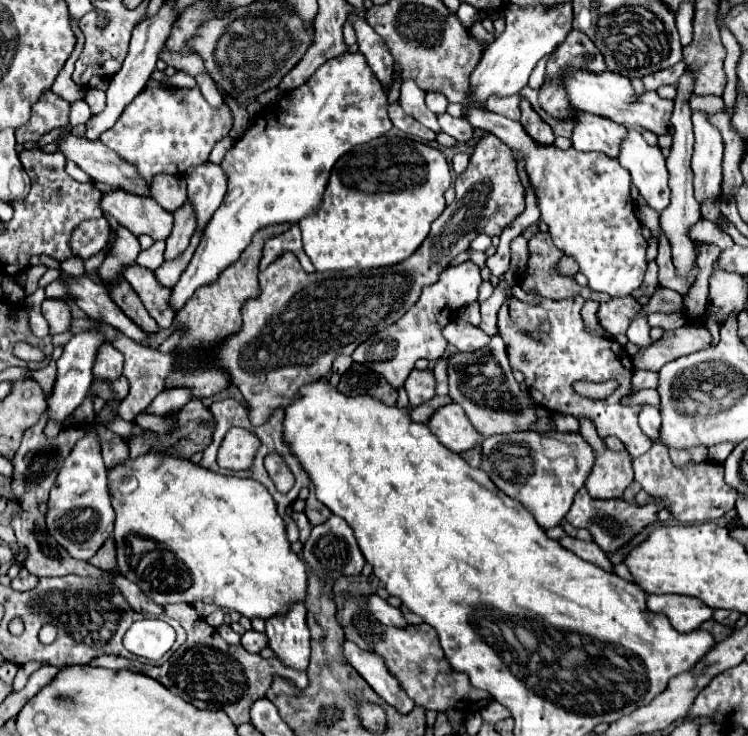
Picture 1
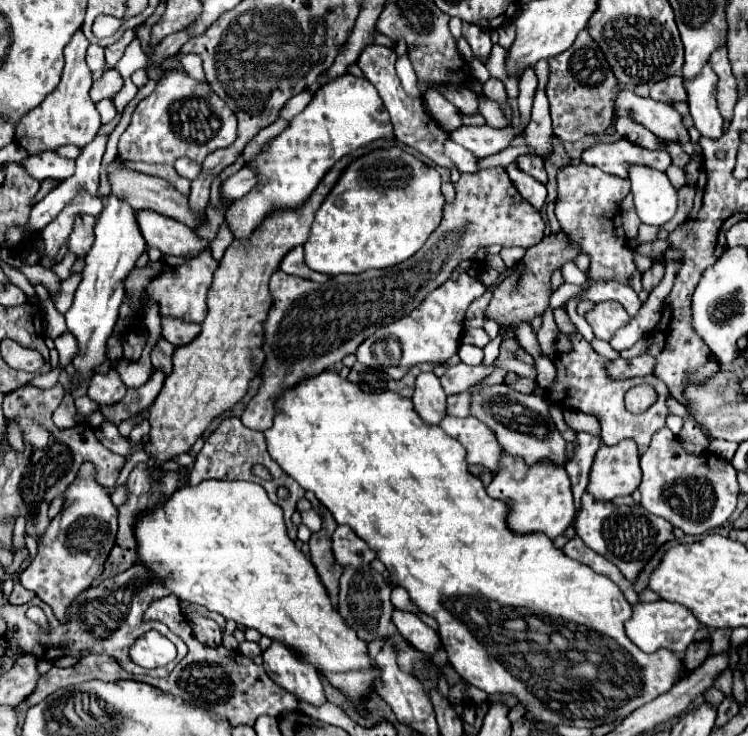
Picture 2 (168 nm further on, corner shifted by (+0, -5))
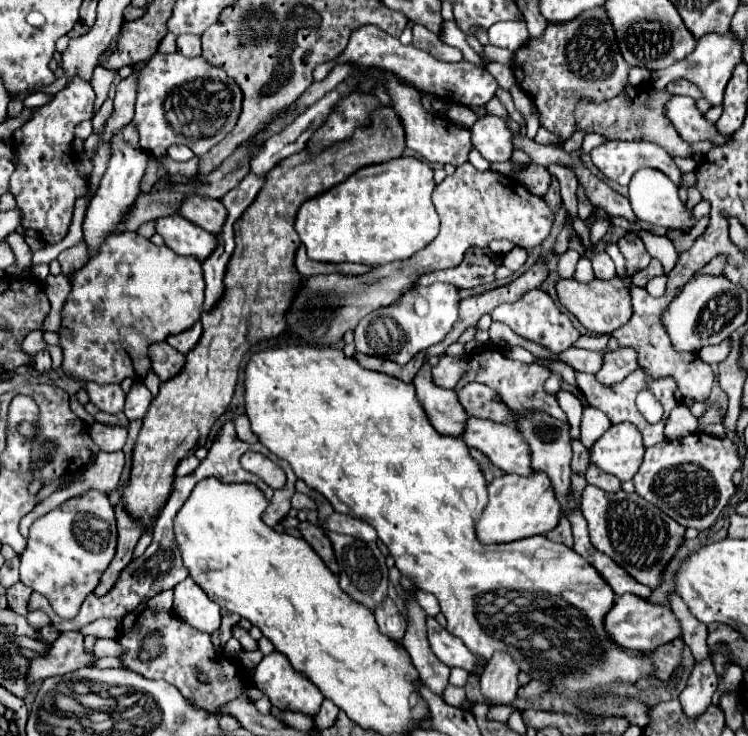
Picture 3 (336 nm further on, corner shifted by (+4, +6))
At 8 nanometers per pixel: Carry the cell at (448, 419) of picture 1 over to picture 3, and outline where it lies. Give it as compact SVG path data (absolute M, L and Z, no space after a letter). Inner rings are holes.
M469 418L465 434L461 436L469 448L481 450L497 468L507 474L531 476L531 448L515 426L497 424L493 420Z

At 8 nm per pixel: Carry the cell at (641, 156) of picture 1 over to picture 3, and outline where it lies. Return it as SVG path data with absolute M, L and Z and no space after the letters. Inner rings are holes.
M643 168L641 172L637 172L629 182L629 202L635 216L641 222L649 222L665 230L681 230L681 232L689 232L693 228L691 210L679 198L679 188L663 172L657 172L653 168Z

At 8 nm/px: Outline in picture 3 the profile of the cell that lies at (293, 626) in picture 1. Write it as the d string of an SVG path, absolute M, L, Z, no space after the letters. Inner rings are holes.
M273 652L259 662L259 666L255 668L253 686L257 690L261 690L271 700L273 706L283 708L283 710L291 710L291 712L301 712L311 718L319 712L321 702L323 702L321 692L317 692L317 688L313 688L313 684L309 684L309 680L305 680L301 674L293 672L289 660L285 656L281 656L281 652Z

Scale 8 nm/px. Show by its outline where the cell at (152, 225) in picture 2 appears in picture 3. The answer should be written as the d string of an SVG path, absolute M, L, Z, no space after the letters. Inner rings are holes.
M179 214L169 218L159 218L155 230L165 238L165 244L175 254L195 256L201 262L205 262L217 248L217 238L211 232L195 226L193 222L185 220Z

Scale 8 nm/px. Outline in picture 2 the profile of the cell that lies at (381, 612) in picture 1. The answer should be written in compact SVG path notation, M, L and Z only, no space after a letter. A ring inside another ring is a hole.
M395 609L393 611L393 625L419 651L425 651L425 653L433 655L433 651L439 647L437 631L427 627L415 613Z

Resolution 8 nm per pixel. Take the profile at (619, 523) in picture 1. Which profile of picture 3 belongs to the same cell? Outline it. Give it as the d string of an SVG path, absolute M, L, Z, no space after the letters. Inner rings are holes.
M585 486L581 496L581 512L587 520L593 546L607 554L615 564L629 572L637 582L657 588L663 580L663 570L685 540L685 526L677 524L665 512L645 502L641 496L623 490L605 494L597 486Z

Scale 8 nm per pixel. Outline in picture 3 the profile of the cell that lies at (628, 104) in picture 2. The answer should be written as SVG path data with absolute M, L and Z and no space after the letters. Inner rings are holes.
M673 96L667 104L667 116L681 134L685 142L713 142L717 146L725 146L731 138L723 136L715 124L707 122L703 112L697 108L697 102L687 96Z

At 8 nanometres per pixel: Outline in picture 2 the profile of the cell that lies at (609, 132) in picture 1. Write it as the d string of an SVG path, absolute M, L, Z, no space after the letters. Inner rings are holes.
M619 139L613 143L597 143L583 151L581 161L619 177L627 177L629 163L641 163L659 171L665 171L671 165L671 157L667 151L649 151L627 139Z

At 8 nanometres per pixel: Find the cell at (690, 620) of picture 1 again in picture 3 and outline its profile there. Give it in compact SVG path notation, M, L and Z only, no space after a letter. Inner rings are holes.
M623 594L615 600L613 608L605 614L605 632L607 636L625 650L631 652L639 652L639 650L655 650L661 644L667 644L675 638L681 638L681 626L679 620L675 618L675 614L665 608L665 606L657 606L651 604L649 600L637 598L633 594Z

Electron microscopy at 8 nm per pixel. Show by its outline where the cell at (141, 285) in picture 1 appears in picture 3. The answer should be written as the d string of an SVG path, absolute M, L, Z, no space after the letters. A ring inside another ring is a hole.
M197 322L197 324L193 324L193 328L177 334L177 336L171 336L171 338L169 338L169 344L171 344L175 350L179 350L181 354L187 354L187 352L193 350L193 346L199 342L201 332L203 332L203 328L201 328L201 324Z

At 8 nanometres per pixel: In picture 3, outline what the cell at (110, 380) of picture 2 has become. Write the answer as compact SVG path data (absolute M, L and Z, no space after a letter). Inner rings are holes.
M87 384L85 386L91 402L109 414L119 414L123 412L123 404L125 404L125 392L121 390L119 384Z

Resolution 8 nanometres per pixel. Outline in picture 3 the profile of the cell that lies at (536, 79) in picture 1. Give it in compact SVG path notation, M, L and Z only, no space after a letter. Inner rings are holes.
M497 116L479 118L471 128L473 146L481 152L487 162L507 162L511 160L513 142L509 144L509 128Z

